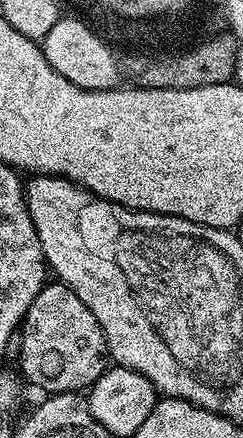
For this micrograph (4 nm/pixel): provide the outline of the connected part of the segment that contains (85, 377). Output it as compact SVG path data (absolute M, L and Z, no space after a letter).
M43 285L36 299L32 299L32 307L28 307L22 318L20 330L23 343L16 360L17 368L27 382L30 380L32 384L47 389L47 394L89 390L108 368L104 331L100 323L96 323L96 315L92 315L92 311L84 307L80 295L76 295L76 291L72 291L67 285Z

